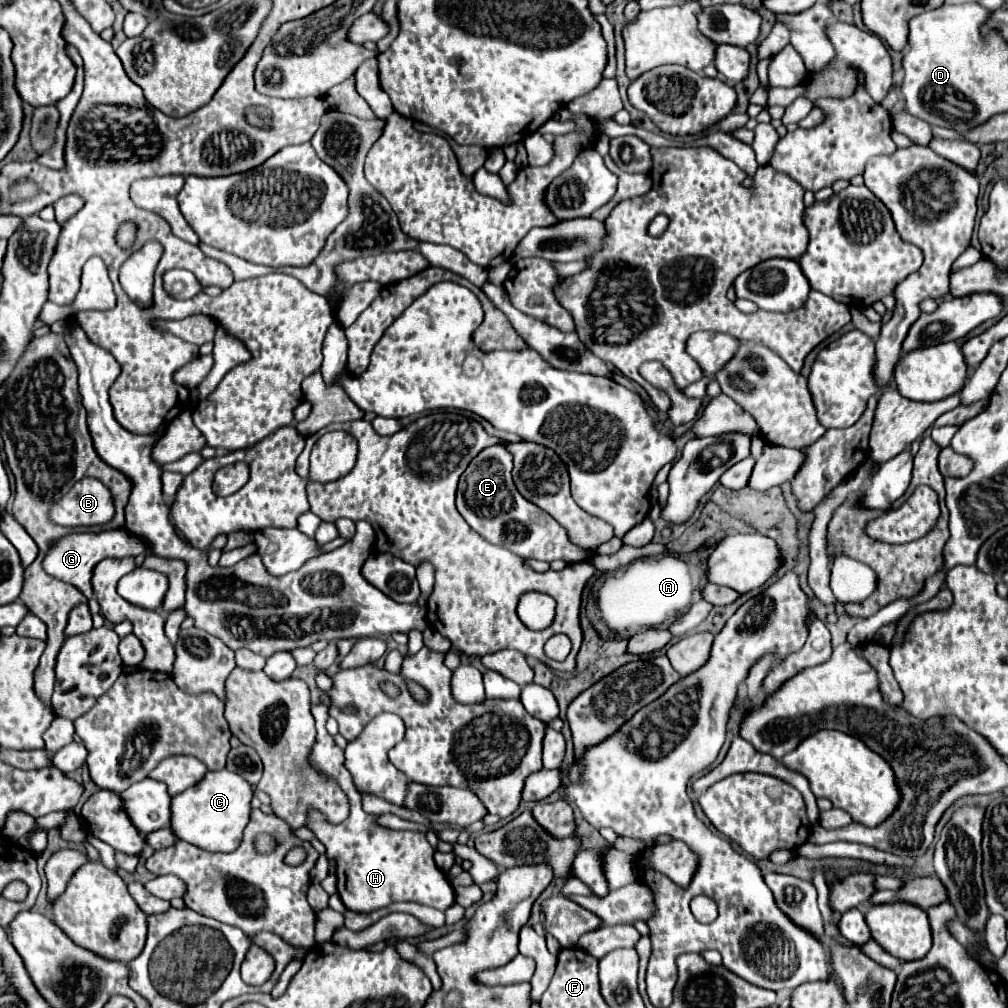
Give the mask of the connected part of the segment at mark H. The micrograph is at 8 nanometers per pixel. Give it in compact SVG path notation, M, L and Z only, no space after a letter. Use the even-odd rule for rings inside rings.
M312 704L312 716L316 720L316 744L312 750L312 762L330 778L338 780L340 788L346 792L350 800L350 816L342 824L328 824L326 818L312 810L308 828L314 830L316 838L326 846L328 858L338 862L338 894L344 906L352 912L372 912L384 908L392 902L416 902L424 906L432 906L438 910L446 910L454 904L454 888L444 876L444 872L434 864L434 848L428 844L426 836L418 830L390 830L378 826L370 816L362 810L362 796L352 784L352 776L344 766L344 750L340 750L334 738L326 732L328 706Z

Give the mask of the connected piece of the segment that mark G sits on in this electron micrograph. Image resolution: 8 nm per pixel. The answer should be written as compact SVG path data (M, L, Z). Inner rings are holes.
M118 528L118 530L108 530L108 532L82 532L82 534L68 534L64 538L60 538L56 544L52 544L52 548L46 554L44 560L44 570L50 572L52 576L66 580L68 584L76 586L86 598L92 598L92 570L100 560L106 558L136 558L138 554L144 554L146 546L142 544L142 540L138 540L132 532L126 532L126 528Z

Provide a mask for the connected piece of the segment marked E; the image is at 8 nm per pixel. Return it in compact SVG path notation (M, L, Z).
M504 444L484 448L464 470L458 482L456 506L462 518L470 524L490 544L504 546L506 550L536 560L564 560L564 562L582 562L590 560L594 554L614 554L622 548L620 538L612 538L600 544L596 550L584 550L570 542L566 530L542 508L528 502L512 482L512 454Z

